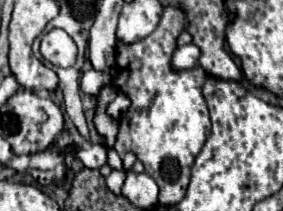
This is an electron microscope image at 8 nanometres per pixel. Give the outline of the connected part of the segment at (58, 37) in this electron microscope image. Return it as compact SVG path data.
M54 28L42 36L40 54L50 64L60 66L60 68L68 68L76 62L76 44L64 30Z

